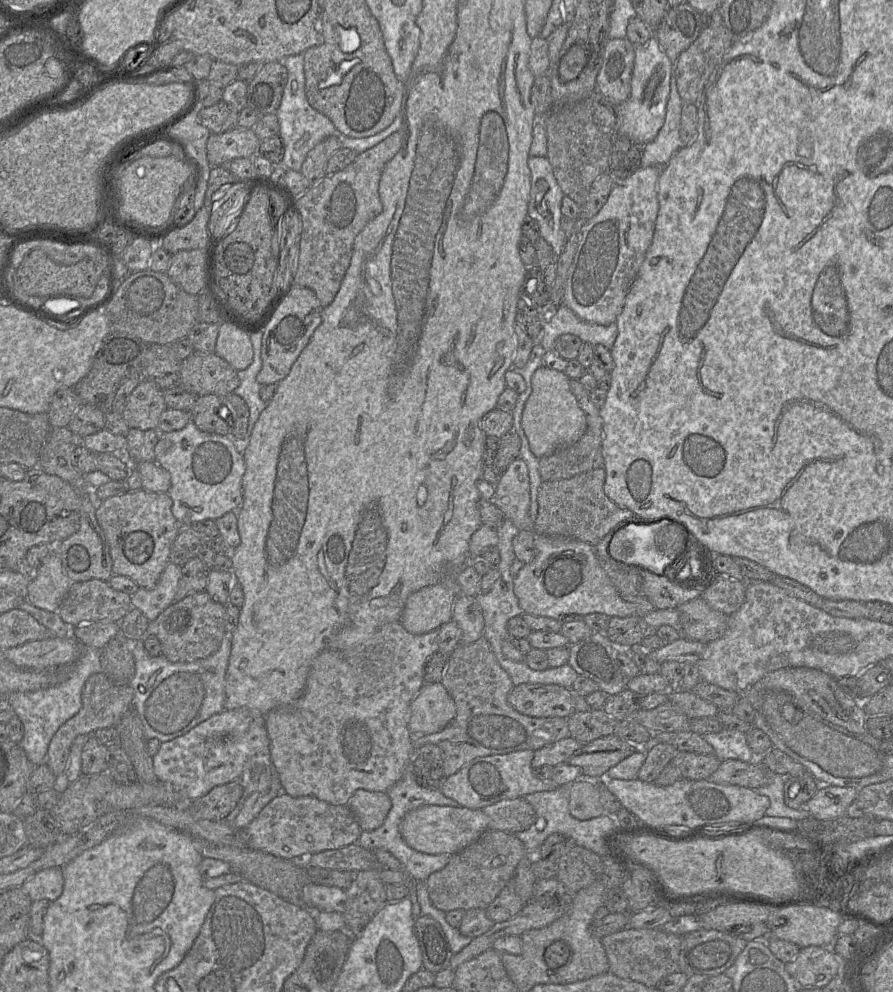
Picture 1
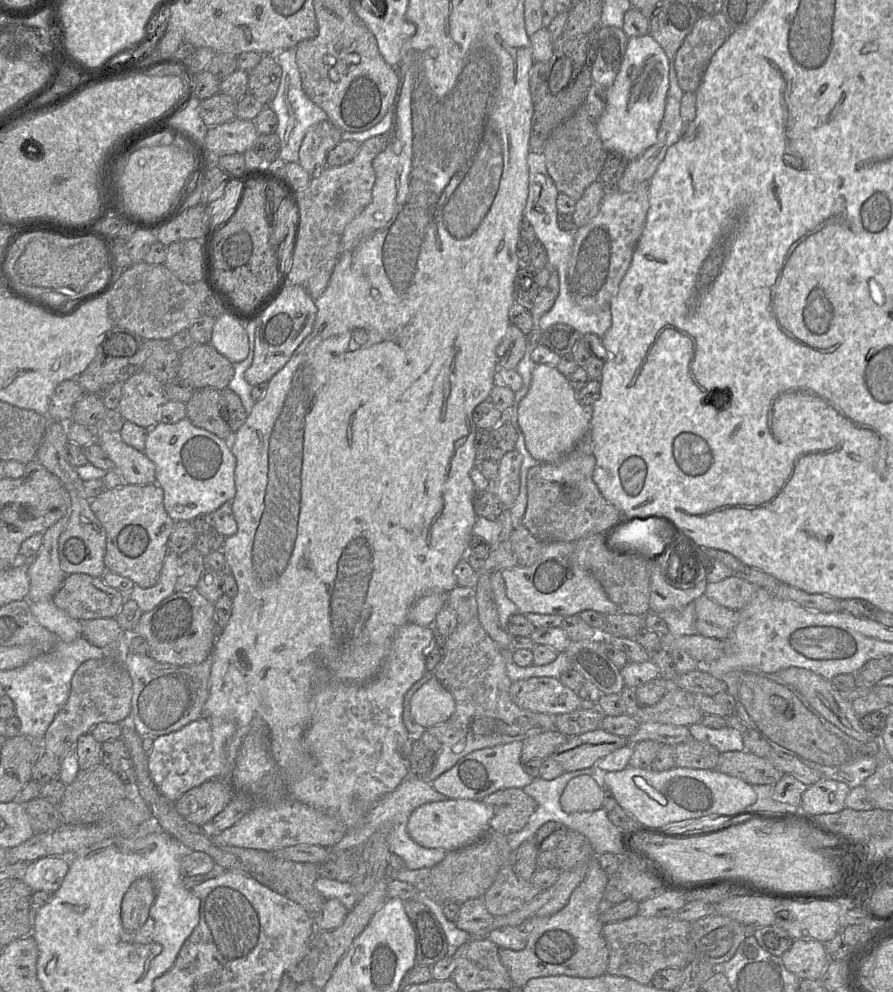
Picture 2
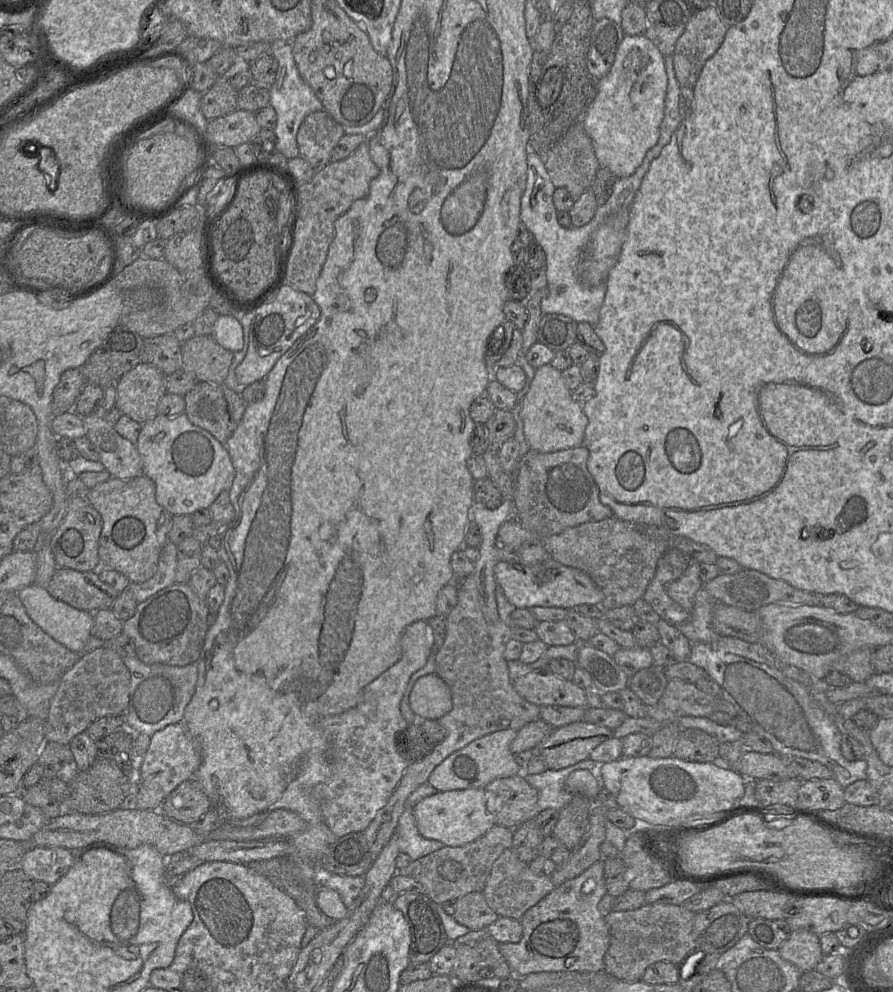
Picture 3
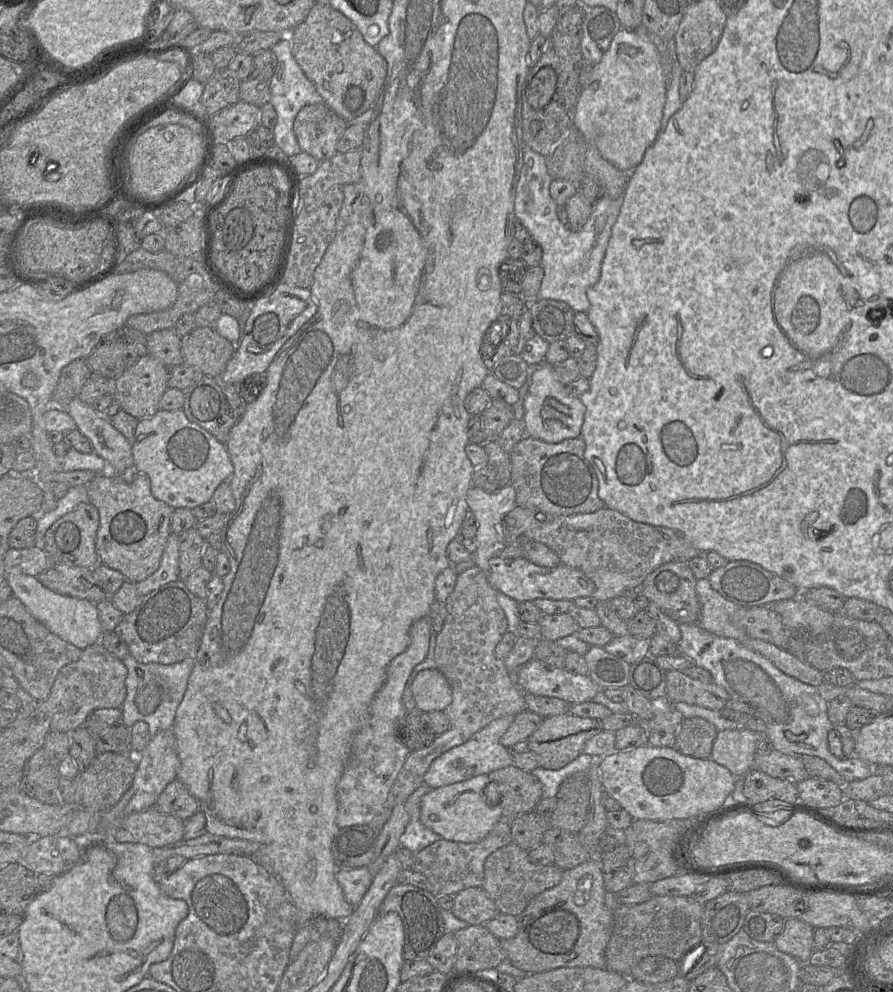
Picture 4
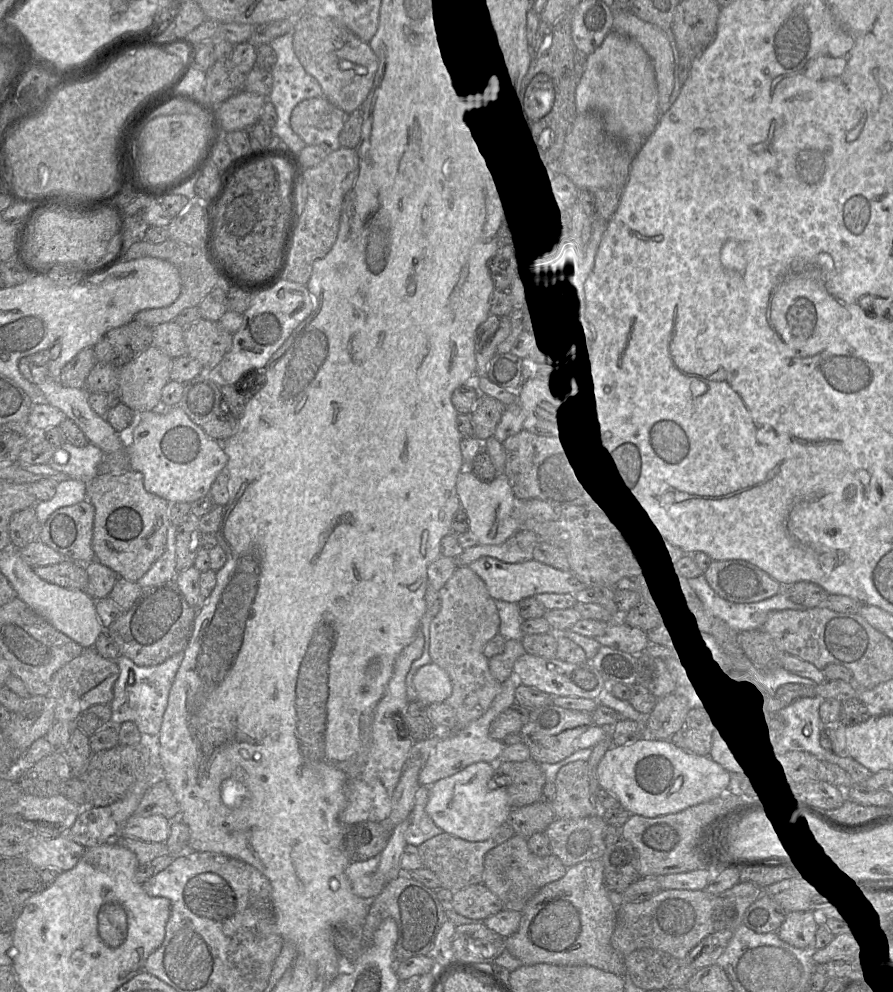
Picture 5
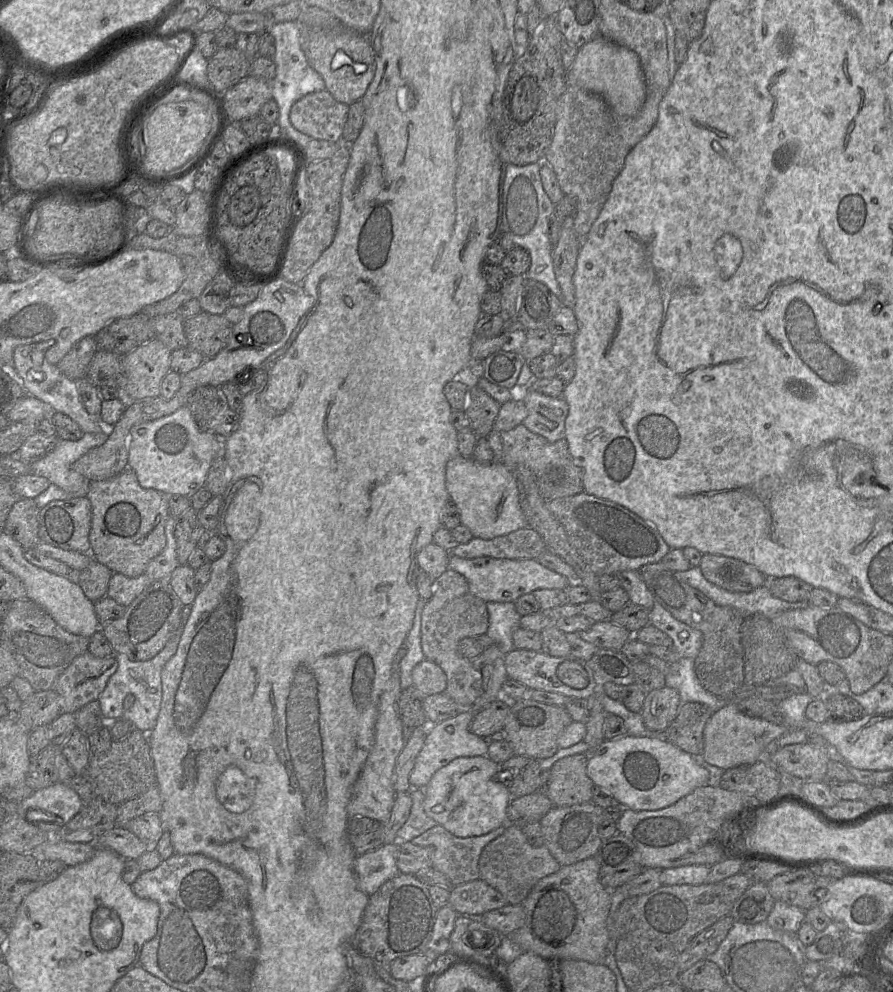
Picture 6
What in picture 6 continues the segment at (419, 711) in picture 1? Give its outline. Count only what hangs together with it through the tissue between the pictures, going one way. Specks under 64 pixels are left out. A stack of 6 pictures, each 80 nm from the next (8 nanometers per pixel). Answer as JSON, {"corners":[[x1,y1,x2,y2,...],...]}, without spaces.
{"corners":[[428,659,419,662,412,671,413,687,422,697,443,693,447,687,446,674,440,666]]}

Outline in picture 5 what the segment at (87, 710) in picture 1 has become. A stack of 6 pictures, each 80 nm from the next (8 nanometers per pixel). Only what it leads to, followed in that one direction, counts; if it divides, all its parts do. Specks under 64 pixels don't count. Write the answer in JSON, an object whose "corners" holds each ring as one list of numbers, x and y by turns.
{"corners":[[93,647,60,668,52,677,48,696,53,701,55,721,75,723,79,715,97,704,110,704,114,684,119,676,119,666,114,660,102,657]]}

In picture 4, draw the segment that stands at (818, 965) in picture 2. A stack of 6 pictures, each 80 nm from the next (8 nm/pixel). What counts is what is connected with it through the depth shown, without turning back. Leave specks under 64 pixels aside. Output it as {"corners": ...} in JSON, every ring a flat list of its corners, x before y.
{"corners":[[788,918,783,931,774,940,777,948,807,963,814,951,814,928,797,918]]}

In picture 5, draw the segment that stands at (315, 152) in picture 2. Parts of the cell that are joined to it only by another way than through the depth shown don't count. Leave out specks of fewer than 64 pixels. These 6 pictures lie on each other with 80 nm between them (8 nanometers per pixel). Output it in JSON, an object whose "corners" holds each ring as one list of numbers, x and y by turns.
{"corners":[[324,96,314,97,294,107,290,124,306,145,320,145,329,154,341,147,339,137,348,115]]}

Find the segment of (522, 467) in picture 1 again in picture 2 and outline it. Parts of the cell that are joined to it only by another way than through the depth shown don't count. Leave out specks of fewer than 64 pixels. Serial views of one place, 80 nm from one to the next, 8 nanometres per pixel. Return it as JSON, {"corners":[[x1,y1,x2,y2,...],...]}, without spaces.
{"corners":[[516,449,507,452,498,462,497,477,490,483,490,489,505,509,512,508,518,497,522,461,522,455]]}

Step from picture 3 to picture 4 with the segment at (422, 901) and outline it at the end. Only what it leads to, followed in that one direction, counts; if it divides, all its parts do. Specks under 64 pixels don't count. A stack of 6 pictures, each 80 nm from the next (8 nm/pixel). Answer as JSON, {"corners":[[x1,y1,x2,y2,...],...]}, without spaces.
{"corners":[[399,884,391,888,380,907,380,914,396,912,404,928,402,956,404,961,427,959,439,939,447,932,436,897,413,885]]}

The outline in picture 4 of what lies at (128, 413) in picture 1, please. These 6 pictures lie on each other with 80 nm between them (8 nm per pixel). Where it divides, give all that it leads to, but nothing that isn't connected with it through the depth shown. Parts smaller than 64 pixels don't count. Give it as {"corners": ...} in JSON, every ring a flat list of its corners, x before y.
{"corners":[[146,354,115,381,114,399,124,411,141,420,153,416,168,387,169,368]]}

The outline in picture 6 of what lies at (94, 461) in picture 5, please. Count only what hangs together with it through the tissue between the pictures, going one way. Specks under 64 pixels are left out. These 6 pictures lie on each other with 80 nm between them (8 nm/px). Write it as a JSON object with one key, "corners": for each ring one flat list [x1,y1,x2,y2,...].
{"corners":[[105,432,84,433,76,441,59,439,56,447,47,456,29,464,30,474,45,477,70,495,86,496,90,481,71,469,72,464,90,449,107,440]]}

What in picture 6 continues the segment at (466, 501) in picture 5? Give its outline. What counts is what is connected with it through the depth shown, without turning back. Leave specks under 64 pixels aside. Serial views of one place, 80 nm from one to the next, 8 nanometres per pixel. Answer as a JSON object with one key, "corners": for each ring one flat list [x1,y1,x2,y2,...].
{"corners":[[457,455,446,465,446,488,450,503,460,511,461,523,474,537,492,539,527,526,519,484,503,462,480,463]]}

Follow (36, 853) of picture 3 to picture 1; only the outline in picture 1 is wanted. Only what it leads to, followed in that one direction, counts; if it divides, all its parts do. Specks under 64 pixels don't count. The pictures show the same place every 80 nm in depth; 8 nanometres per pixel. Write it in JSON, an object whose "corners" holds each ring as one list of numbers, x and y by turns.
{"corners":[[61,867,43,869,27,879,23,891,32,901,47,899,55,901,63,891,63,872]]}

